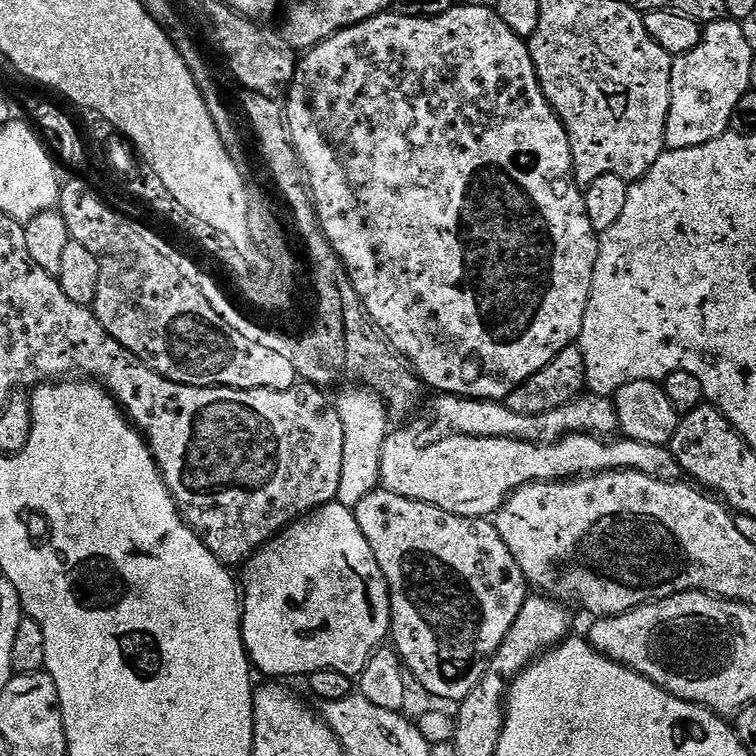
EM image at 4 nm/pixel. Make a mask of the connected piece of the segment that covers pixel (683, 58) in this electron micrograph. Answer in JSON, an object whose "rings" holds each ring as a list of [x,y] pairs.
{"rings":[[[731,18],[711,21],[704,28],[700,44],[673,59],[670,114],[664,135],[669,149],[702,146],[729,131],[734,106],[753,87],[752,60],[754,54],[746,43],[746,34],[742,34],[740,23]]]}

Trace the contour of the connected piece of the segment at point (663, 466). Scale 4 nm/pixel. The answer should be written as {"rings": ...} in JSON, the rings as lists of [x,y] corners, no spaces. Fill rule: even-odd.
{"rings":[[[392,430],[389,431],[386,442],[382,446],[378,484],[390,494],[426,502],[430,506],[438,506],[450,514],[458,514],[474,520],[491,517],[513,492],[517,492],[527,484],[567,480],[590,476],[597,472],[619,472],[621,470],[641,472],[659,480],[676,480],[681,475],[678,462],[672,456],[671,447],[659,448],[650,446],[646,442],[634,442],[627,438],[607,440],[583,434],[569,434],[563,436],[555,444],[530,444],[527,440],[511,440],[510,438],[445,435],[437,444],[424,444],[420,448],[414,433]]]}

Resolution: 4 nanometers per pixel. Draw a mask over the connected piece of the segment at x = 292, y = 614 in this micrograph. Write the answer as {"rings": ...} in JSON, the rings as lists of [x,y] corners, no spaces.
{"rings":[[[338,502],[324,504],[317,508],[314,512],[309,512],[306,516],[301,516],[299,520],[289,524],[288,527],[283,528],[276,536],[273,536],[264,547],[253,554],[251,560],[247,561],[246,569],[248,573],[245,574],[244,580],[242,576],[242,627],[244,630],[244,649],[248,652],[249,661],[254,665],[257,673],[265,672],[268,676],[300,676],[300,678],[307,677],[309,672],[317,672],[318,670],[336,670],[338,674],[344,674],[353,678],[359,677],[361,670],[365,668],[370,662],[370,658],[376,652],[379,652],[382,645],[389,639],[390,629],[392,626],[392,603],[390,602],[390,594],[388,593],[388,583],[382,574],[382,566],[378,562],[378,558],[374,558],[374,550],[370,550],[370,542],[366,542],[366,534],[362,534],[362,526],[358,526],[356,521],[355,511],[346,506],[342,506]]]}

